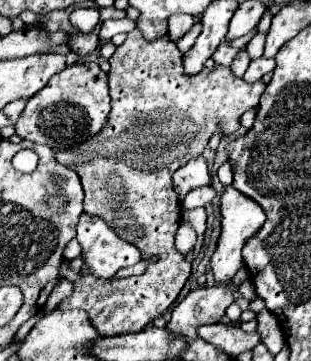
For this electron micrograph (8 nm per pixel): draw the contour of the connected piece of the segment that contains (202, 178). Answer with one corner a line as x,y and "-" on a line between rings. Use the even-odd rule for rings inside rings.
200,155
200,157
194,157
190,159
184,167
180,167
174,177
174,189
176,189
176,197
178,201
182,203
186,193
190,193
192,189
198,189
198,187
204,187
204,185
210,185
210,173
208,173
208,165
206,165
206,159

